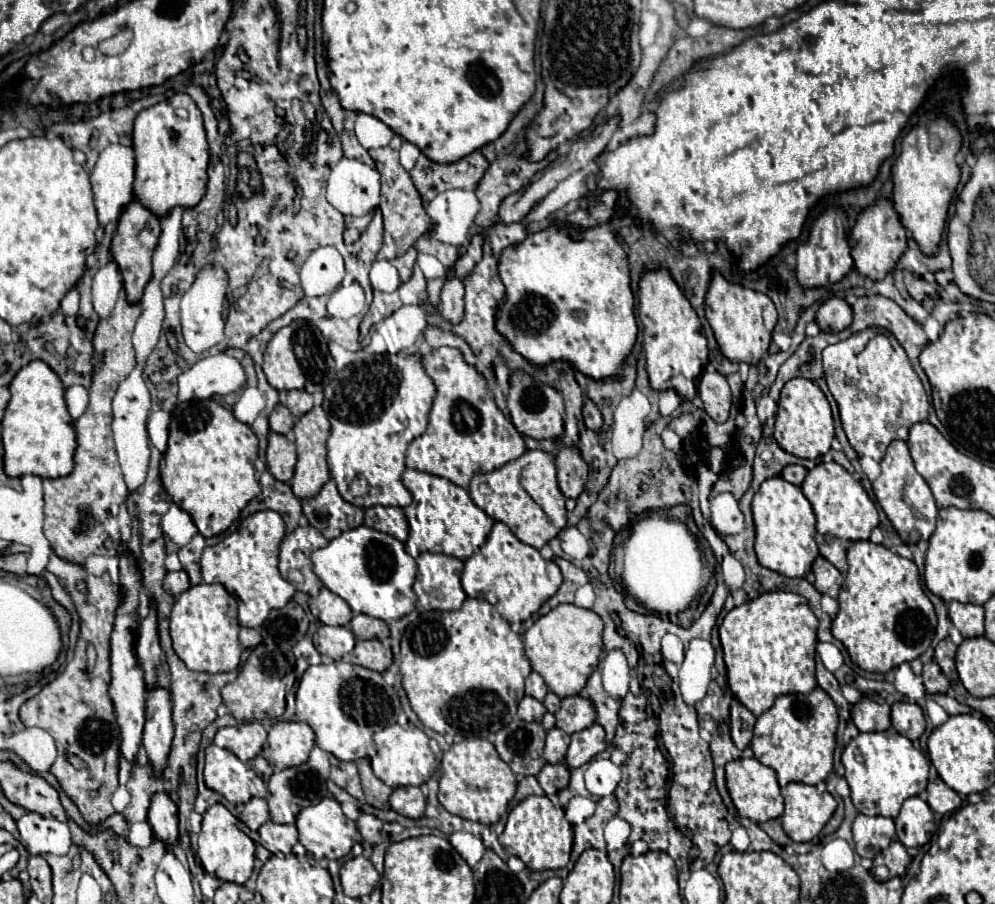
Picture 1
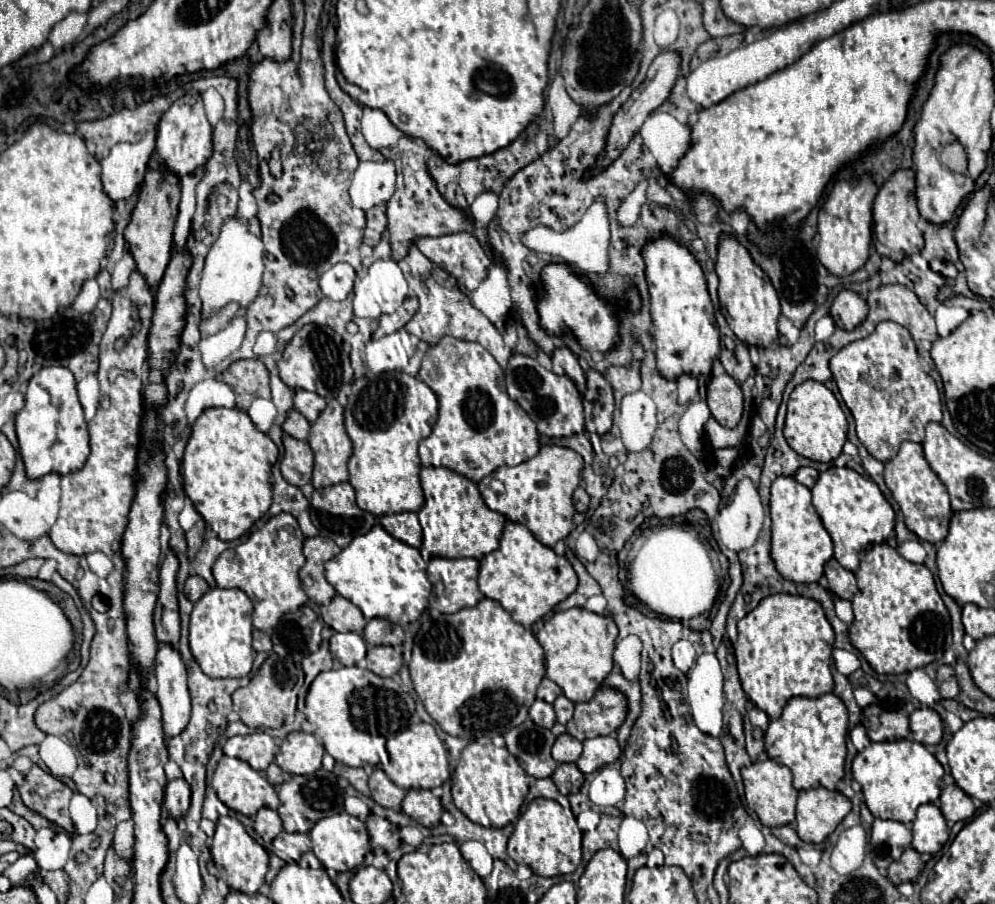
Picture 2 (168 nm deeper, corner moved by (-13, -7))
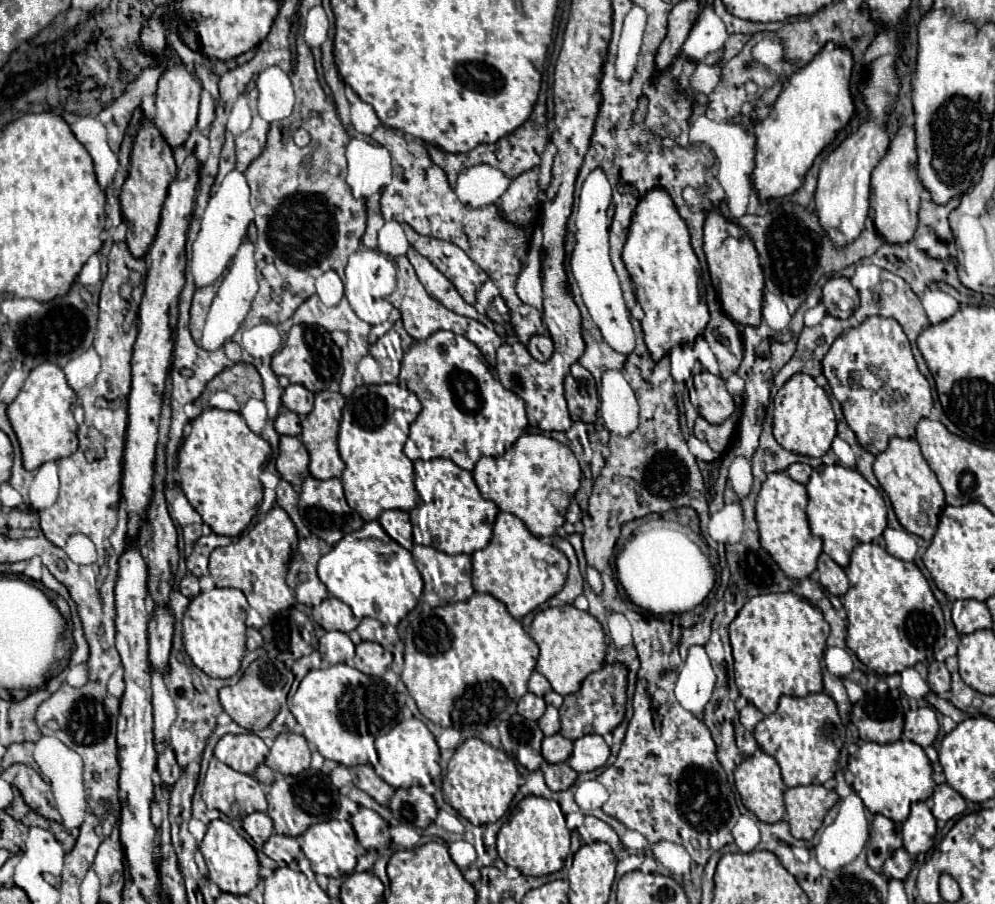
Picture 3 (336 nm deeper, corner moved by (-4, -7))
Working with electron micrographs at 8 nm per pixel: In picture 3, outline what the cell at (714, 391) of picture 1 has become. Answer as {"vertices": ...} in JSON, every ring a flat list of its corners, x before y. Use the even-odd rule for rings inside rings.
{"vertices":[[707,370,695,376,695,408,709,424,721,424,733,414,733,396,727,392,725,380]]}

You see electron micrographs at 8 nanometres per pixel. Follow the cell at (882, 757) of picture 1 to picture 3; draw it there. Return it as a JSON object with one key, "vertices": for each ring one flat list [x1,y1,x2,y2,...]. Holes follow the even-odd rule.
{"vertices":[[897,740,891,744,865,742,853,756,849,766,853,774,853,790,859,794,871,814,881,814,893,822,905,822,913,802,927,800,933,790,933,766,923,748,911,740]]}

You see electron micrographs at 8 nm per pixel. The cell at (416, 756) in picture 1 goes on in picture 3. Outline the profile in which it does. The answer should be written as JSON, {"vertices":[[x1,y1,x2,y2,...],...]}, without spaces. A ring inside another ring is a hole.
{"vertices":[[417,718,403,720,393,730,389,730,385,736,379,736,375,740,375,750,379,756,379,764,387,770,387,774,383,772,379,776,393,788,423,786,441,776,437,742,433,738,433,734,429,732,429,728]]}

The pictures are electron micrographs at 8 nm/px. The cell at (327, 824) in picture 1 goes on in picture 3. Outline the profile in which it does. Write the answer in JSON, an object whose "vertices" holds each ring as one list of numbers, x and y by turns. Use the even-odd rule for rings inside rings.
{"vertices":[[339,820,319,822,317,826,311,826,303,834,301,850,309,858,315,874,325,874,325,876,333,876,333,878,351,874,355,870,358,858,366,853,365,849,357,842,357,836,353,834,351,822,339,822]]}

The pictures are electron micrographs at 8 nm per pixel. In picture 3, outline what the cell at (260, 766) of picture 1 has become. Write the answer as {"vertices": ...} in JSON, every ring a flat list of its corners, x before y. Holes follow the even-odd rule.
{"vertices":[[267,764,257,766,257,770,253,772,253,776,255,776,261,784,271,784,271,782,275,780,275,774,273,774,273,770,271,770]]}

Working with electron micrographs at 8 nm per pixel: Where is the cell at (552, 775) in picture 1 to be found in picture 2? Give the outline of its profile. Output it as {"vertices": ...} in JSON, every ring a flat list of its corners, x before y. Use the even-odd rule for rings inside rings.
{"vertices":[[560,764,550,778,554,780,560,794,576,794,584,782,584,774,576,764]]}

